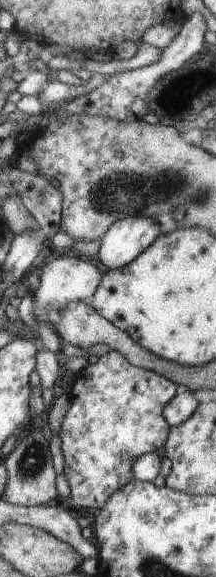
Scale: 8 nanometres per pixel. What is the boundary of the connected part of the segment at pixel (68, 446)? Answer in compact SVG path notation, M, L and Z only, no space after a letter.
M110 351L75 374L70 391L71 406L59 430L64 455L64 475L69 484L70 501L76 509L102 509L119 489L134 480L133 467L142 455L163 451L171 433L164 417L168 403L180 393L180 385L164 376L136 366L123 352Z

